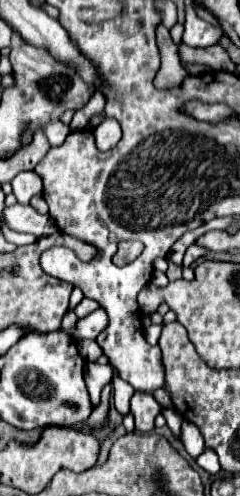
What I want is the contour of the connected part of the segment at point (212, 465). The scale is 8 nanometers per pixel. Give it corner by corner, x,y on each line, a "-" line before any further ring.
205,450
205,452
197,458
197,464
199,464
205,472
209,472
209,474
217,474
217,472
221,470
219,460
217,460
217,454
213,454
213,450

